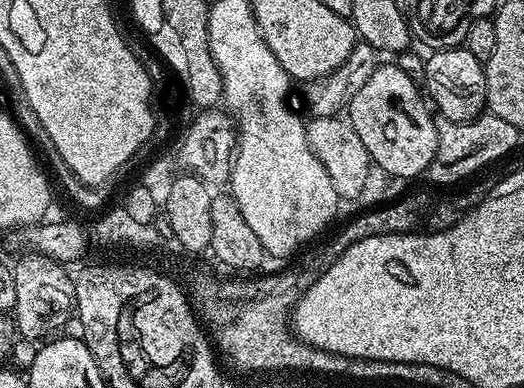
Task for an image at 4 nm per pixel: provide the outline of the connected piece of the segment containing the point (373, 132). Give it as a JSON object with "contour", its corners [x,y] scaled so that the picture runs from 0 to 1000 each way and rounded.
{"contour":[[[727,162],[710,186],[662,273],[662,309],[693,379],[700,379],[700,399],[718,433],[721,425],[750,456],[817,448],[834,387],[830,291],[807,247],[805,222],[769,193],[763,165]]]}

